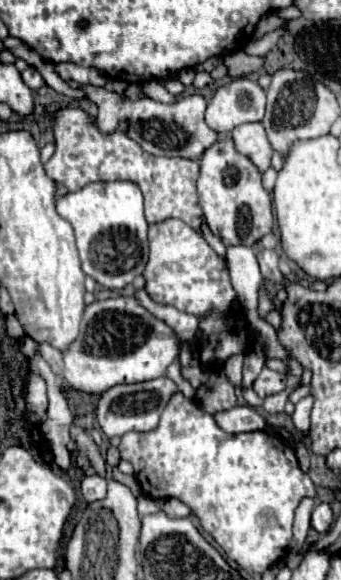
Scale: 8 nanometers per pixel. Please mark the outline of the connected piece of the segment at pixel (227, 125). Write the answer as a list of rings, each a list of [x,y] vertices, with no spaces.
[[[237,78],[215,92],[207,106],[205,122],[223,138],[239,124],[261,122],[265,100],[265,90],[257,82]]]

